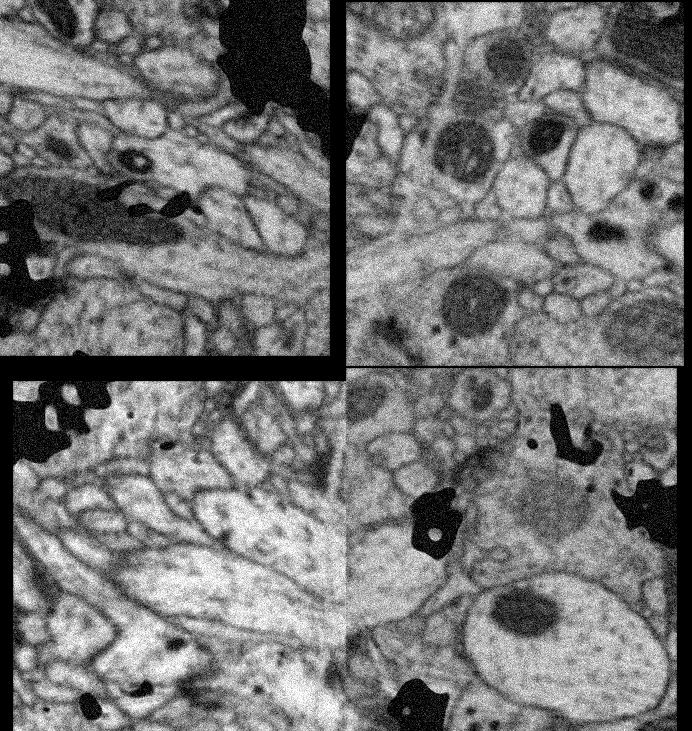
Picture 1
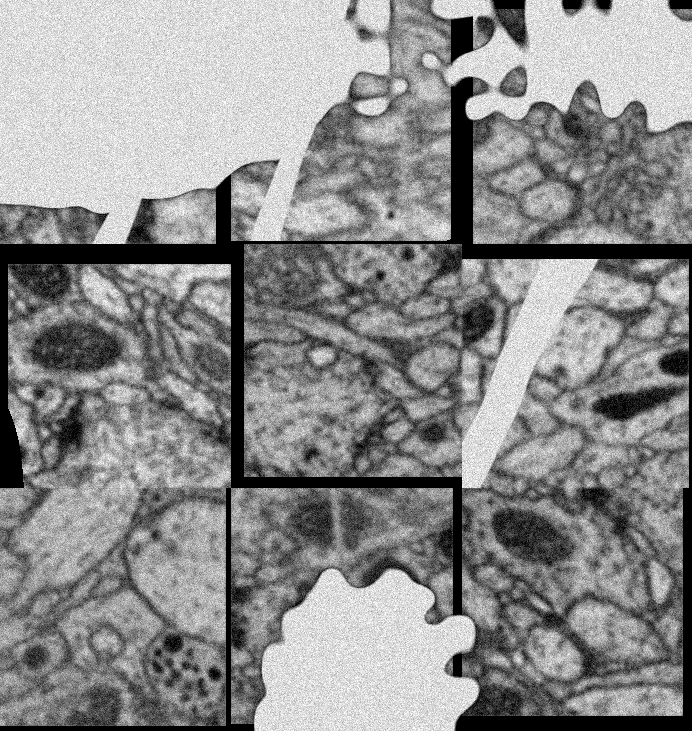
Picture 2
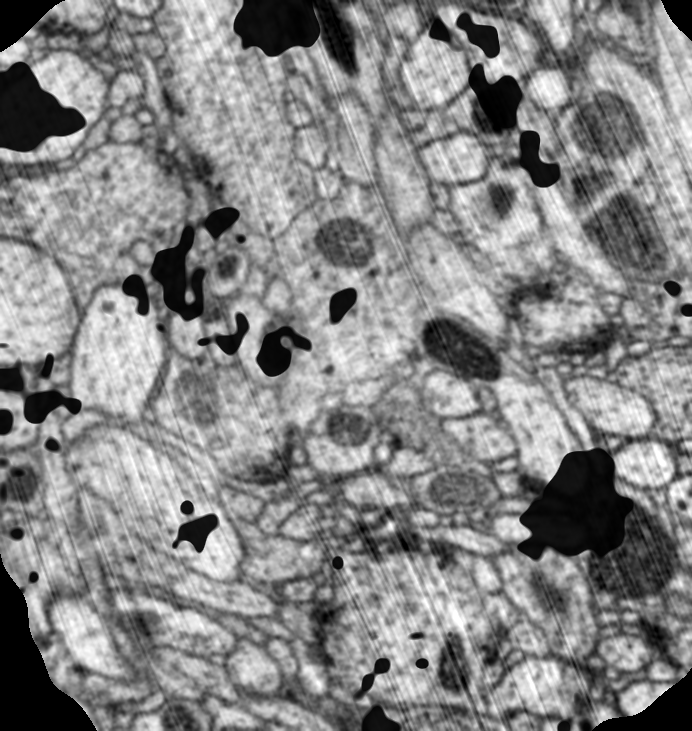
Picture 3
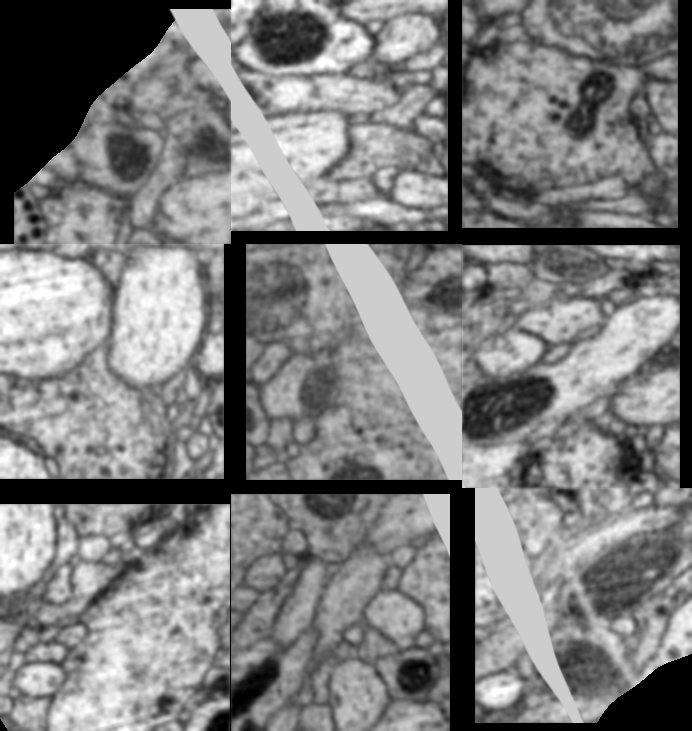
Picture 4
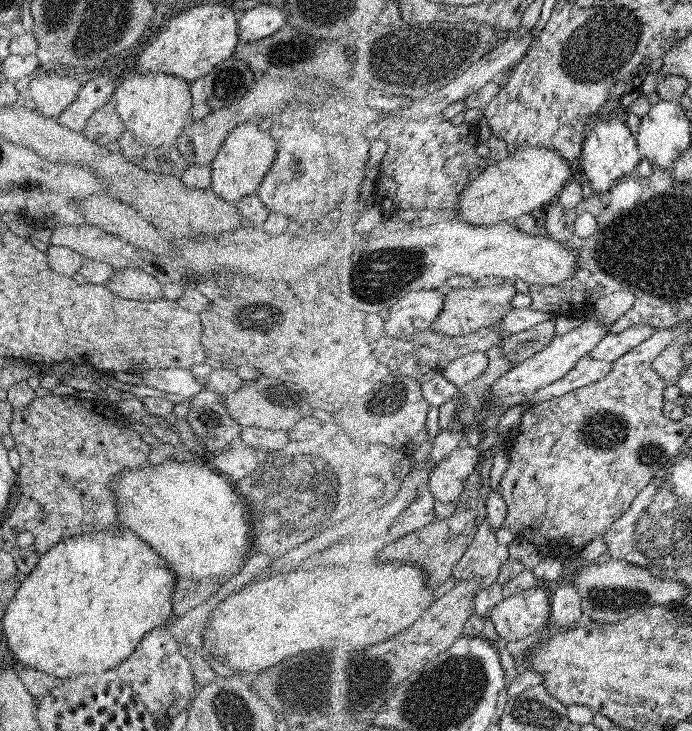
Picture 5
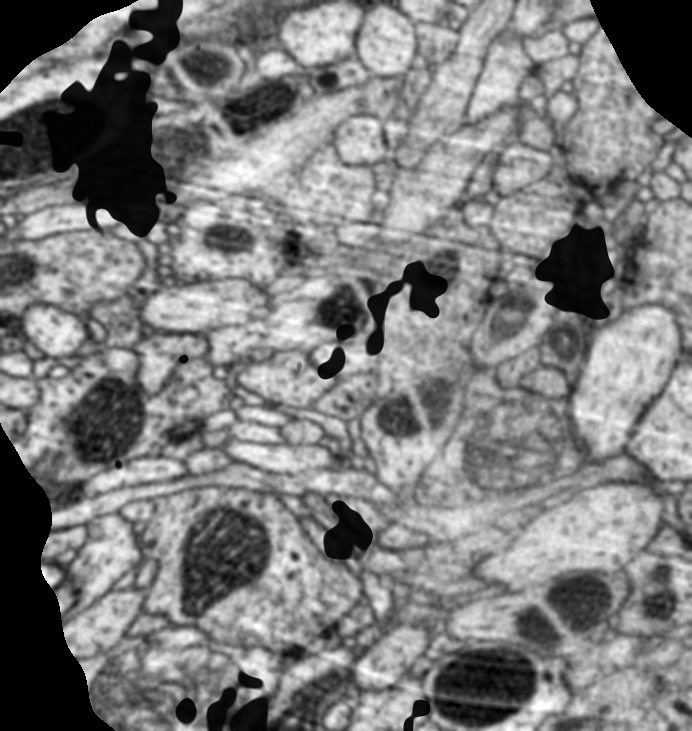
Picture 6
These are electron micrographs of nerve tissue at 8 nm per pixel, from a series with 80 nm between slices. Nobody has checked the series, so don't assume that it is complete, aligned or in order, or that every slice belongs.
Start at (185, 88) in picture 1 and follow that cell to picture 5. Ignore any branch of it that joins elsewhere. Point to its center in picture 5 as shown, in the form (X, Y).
(505, 191)

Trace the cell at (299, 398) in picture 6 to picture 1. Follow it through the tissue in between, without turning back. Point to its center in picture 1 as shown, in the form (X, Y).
(225, 212)

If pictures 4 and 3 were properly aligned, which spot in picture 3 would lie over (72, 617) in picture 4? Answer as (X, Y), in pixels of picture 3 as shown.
(147, 60)

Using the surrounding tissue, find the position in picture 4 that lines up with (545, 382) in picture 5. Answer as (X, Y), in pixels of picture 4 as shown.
(561, 206)

